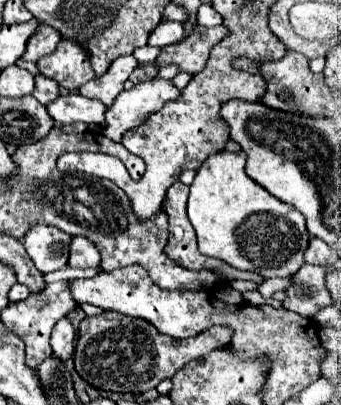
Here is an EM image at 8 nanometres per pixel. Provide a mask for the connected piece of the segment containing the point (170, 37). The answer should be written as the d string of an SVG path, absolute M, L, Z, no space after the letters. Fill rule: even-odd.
M165 20L161 22L149 36L149 46L169 46L169 44L177 44L181 42L185 36L185 24L183 22L175 22L175 20Z

